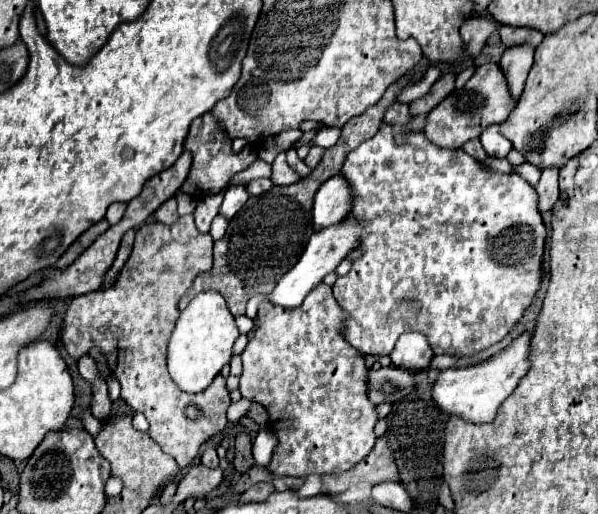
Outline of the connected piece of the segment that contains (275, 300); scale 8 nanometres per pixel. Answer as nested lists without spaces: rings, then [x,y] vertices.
[[[346,218],[346,220],[338,222],[336,226],[330,226],[326,230],[316,232],[310,238],[310,242],[304,250],[304,254],[300,256],[300,260],[294,264],[294,268],[288,274],[282,276],[282,280],[276,284],[276,288],[270,294],[256,294],[248,300],[246,316],[256,318],[256,310],[262,302],[272,302],[272,304],[282,306],[282,308],[298,308],[302,304],[302,300],[312,292],[312,288],[316,288],[326,274],[334,272],[336,266],[348,256],[348,252],[354,250],[360,244],[360,236],[362,236],[362,228],[352,218]]]

